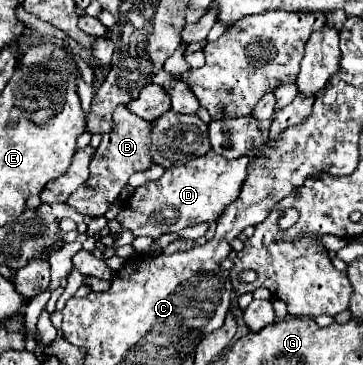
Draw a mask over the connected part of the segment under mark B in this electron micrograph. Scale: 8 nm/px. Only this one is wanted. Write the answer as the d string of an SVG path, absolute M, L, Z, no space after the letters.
M136 119L136 125L114 125L112 131L102 135L102 143L96 149L92 161L90 161L90 177L86 183L82 183L68 199L66 203L74 209L78 209L84 215L100 217L104 215L112 203L118 201L122 187L128 183L128 177L138 171L146 171L152 167L150 161L150 125L144 119Z

